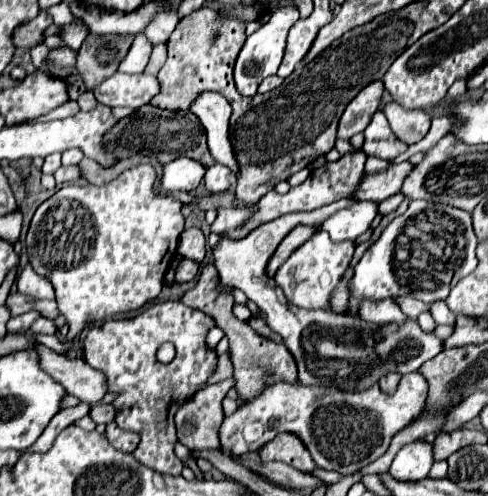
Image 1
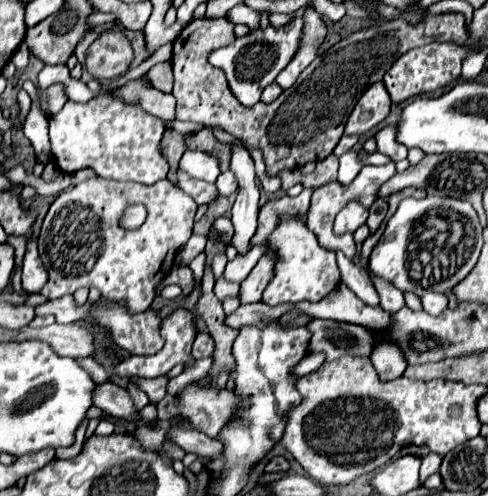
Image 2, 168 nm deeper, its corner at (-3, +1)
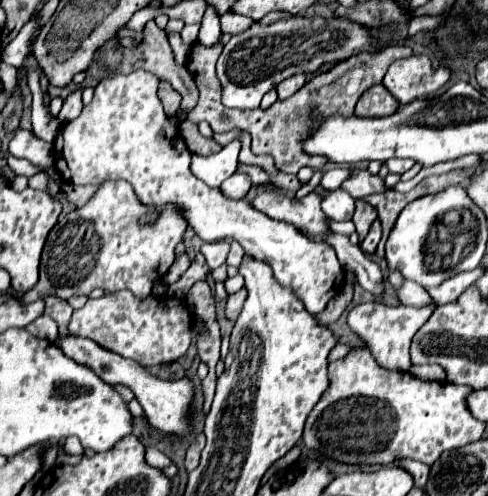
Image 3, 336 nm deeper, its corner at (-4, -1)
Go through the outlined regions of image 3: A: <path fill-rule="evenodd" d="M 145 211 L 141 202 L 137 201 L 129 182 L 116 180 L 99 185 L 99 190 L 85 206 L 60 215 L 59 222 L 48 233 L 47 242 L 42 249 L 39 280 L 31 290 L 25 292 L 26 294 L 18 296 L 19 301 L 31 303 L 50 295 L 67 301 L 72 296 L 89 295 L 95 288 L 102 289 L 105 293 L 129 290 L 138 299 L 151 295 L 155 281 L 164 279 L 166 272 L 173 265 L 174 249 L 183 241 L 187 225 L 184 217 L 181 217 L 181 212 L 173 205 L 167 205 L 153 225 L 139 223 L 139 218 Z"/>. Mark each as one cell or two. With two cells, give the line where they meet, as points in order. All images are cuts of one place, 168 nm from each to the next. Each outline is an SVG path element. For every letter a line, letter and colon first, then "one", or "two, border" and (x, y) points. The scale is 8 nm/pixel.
A: one

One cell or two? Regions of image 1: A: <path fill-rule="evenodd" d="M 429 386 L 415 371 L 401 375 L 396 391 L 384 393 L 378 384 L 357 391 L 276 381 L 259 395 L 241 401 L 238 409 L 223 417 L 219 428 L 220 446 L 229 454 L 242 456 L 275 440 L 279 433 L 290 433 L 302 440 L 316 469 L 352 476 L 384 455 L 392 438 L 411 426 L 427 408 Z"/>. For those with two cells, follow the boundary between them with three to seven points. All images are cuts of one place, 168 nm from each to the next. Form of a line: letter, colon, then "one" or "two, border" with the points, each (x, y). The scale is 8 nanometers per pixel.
A: one

